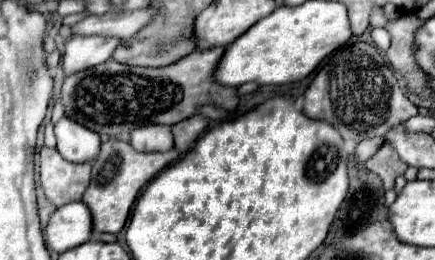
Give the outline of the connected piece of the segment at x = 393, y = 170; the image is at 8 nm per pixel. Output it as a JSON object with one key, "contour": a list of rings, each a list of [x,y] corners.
{"contour":[[[382,145],[368,161],[366,167],[370,171],[374,171],[376,175],[380,175],[384,189],[392,189],[394,181],[400,173],[404,173],[408,169],[408,165],[398,157],[398,153],[390,147],[390,145]]]}

